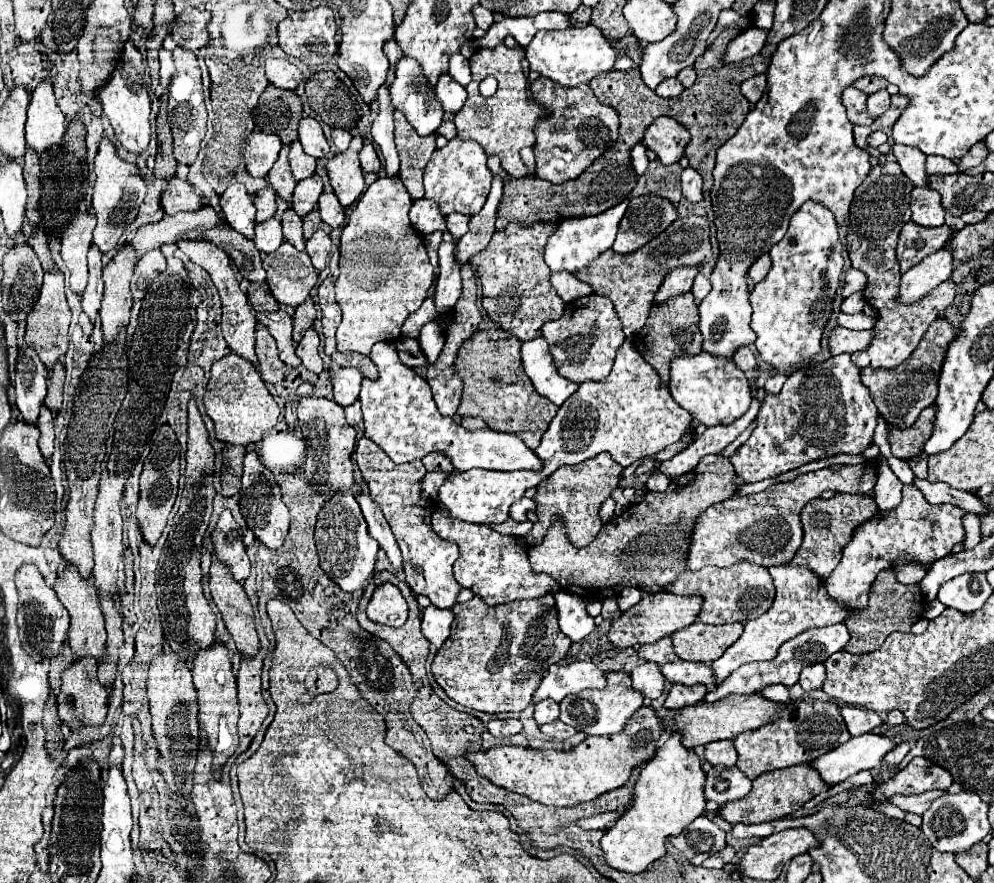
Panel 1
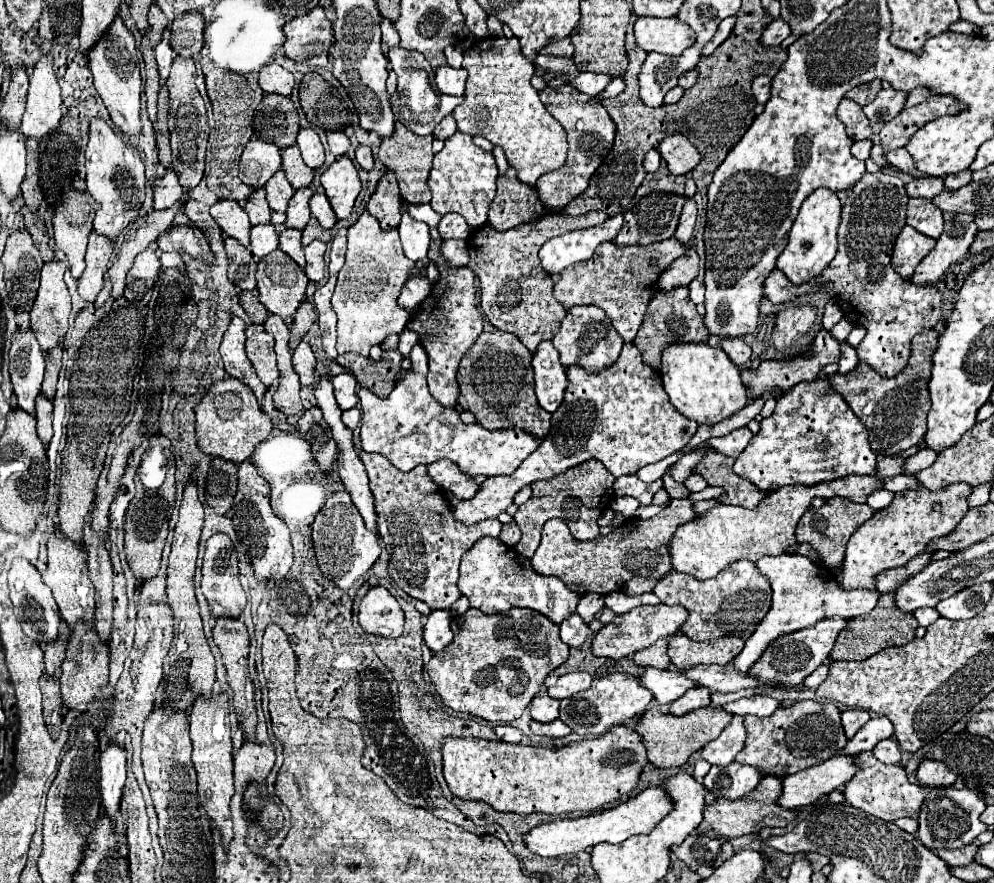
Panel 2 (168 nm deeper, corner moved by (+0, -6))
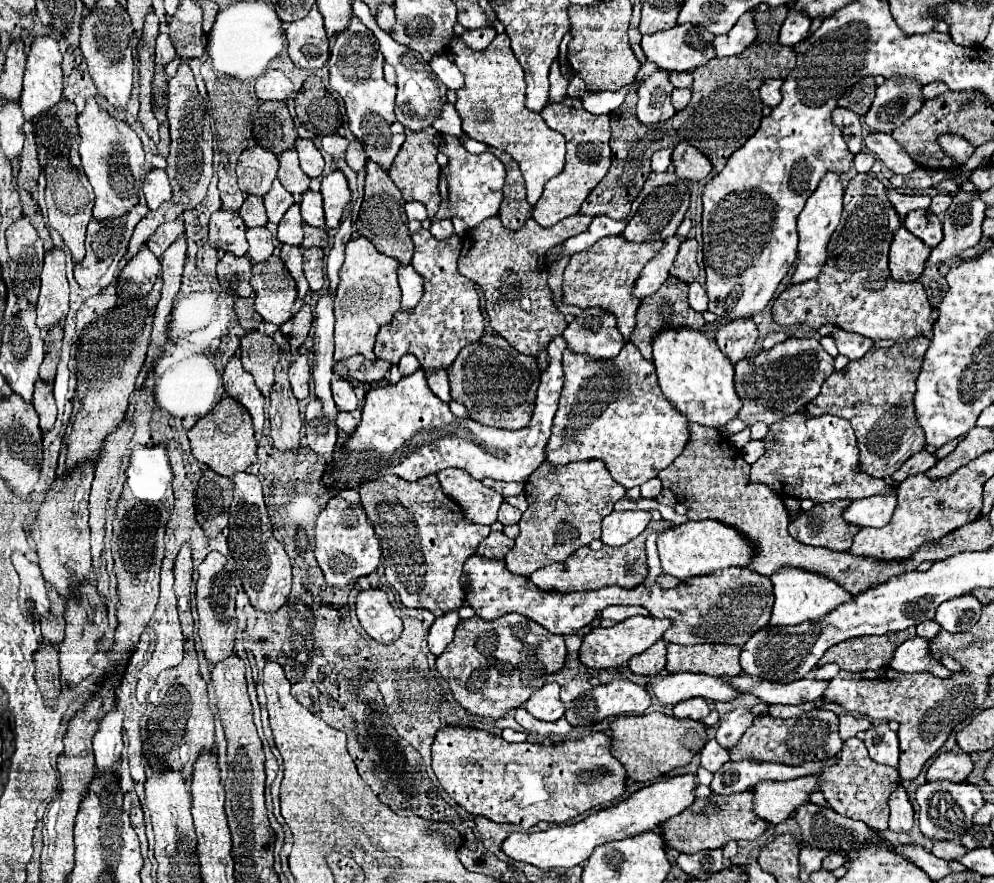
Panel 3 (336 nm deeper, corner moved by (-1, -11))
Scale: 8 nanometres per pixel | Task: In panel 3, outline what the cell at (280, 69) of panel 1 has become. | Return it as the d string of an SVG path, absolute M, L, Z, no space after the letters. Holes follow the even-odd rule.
M268 70L256 80L256 96L260 100L286 100L294 86L282 70Z

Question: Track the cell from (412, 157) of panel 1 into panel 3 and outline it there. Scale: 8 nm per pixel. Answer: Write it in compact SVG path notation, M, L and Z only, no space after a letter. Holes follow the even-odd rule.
M428 128L428 130L422 130L422 132L406 130L406 142L402 144L402 148L396 154L396 158L390 166L390 172L388 172L390 178L394 180L394 184L400 188L404 200L406 202L410 202L410 200L422 202L426 206L430 218L432 218L432 214L436 214L438 204L440 204L440 194L438 194L440 164L436 162L440 140L442 140L442 136L434 128Z

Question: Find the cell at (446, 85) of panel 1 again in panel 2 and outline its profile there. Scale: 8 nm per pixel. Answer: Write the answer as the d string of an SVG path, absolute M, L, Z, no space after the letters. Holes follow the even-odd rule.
M443 63L443 65L439 65L439 69L435 69L435 81L437 81L437 87L441 93L461 97L465 91L467 71L453 69L449 63Z

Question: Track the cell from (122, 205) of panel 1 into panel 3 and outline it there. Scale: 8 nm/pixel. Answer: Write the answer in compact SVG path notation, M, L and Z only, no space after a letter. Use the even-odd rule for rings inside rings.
M94 98L86 102L86 108L78 116L78 132L80 132L80 156L82 168L94 188L96 204L94 218L114 220L128 214L138 204L138 192L142 186L144 174L144 150L136 132L122 120L108 116Z

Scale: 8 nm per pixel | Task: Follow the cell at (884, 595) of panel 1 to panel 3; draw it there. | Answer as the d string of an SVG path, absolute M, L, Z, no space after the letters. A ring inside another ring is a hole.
M908 628L904 632L888 632L884 636L850 638L848 642L832 646L824 654L824 658L820 658L820 666L836 662L842 670L848 672L878 670L882 666L888 666L894 656L894 650L910 638L916 638L916 628Z

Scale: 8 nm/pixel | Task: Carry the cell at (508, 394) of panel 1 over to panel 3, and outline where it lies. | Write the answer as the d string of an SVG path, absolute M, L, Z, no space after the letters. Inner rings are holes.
M484 334L478 342L466 346L448 368L450 394L464 404L468 416L484 426L520 430L526 428L540 382L540 368L534 356L520 354L498 334Z

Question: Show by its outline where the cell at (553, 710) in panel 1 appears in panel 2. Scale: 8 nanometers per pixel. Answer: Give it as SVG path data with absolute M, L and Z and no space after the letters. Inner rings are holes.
M541 691L539 695L533 697L533 701L529 705L529 711L531 711L531 717L535 721L549 723L549 721L555 721L557 715L559 715L559 701L549 697L545 691Z

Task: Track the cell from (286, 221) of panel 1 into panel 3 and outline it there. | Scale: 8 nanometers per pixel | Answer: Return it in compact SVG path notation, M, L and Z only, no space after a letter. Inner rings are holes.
M284 244L282 250L280 250L280 258L284 260L284 264L290 270L292 278L296 280L296 284L298 284L298 300L302 300L310 288L308 288L308 280L306 280L306 276L302 272L302 250L300 250L300 246Z

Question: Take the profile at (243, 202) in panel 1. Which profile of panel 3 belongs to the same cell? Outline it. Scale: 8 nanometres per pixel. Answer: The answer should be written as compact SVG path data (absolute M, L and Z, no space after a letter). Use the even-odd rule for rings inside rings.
M218 210L210 218L210 246L230 252L234 256L244 256L248 252L246 226L238 218L238 212Z

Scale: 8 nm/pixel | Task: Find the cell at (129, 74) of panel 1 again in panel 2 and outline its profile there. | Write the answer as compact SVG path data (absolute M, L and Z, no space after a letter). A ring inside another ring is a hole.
M117 15L113 25L109 25L107 33L101 41L95 43L95 47L89 49L89 69L95 79L95 89L99 97L103 99L105 107L109 109L111 121L121 127L127 135L139 135L141 133L141 121L139 121L139 107L141 107L141 75L139 75L139 59L135 49L135 37L125 27L123 19Z

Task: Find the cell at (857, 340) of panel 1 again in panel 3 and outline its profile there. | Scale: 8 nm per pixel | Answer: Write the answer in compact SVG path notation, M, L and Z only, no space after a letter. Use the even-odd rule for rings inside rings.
M788 338L776 344L768 352L744 358L736 364L736 392L744 406L740 408L740 420L752 426L754 422L766 422L768 426L780 420L784 414L792 414L804 408L820 392L822 382L834 372L834 358L814 338Z

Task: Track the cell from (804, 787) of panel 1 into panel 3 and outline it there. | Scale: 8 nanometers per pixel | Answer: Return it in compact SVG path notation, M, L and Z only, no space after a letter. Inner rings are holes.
M748 790L744 794L734 796L716 796L710 794L708 798L694 800L692 806L688 806L680 816L670 818L670 822L662 824L662 834L670 848L676 848L678 852L694 854L698 850L712 850L722 848L730 840L756 840L760 838L770 822L756 816L754 810L754 792Z

